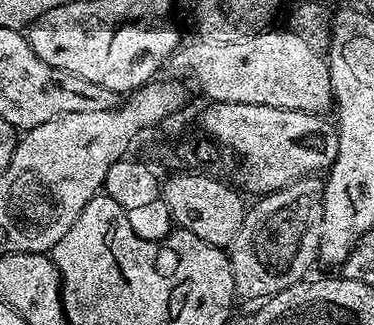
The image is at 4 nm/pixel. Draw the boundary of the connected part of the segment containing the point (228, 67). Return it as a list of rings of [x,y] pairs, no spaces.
[[[271,27],[261,33],[240,39],[227,45],[190,45],[179,48],[168,62],[178,77],[191,77],[194,85],[207,97],[207,102],[217,103],[256,103],[260,107],[280,107],[288,111],[325,114],[334,101],[334,88],[330,82],[330,70],[323,54],[312,50],[289,28]]]

